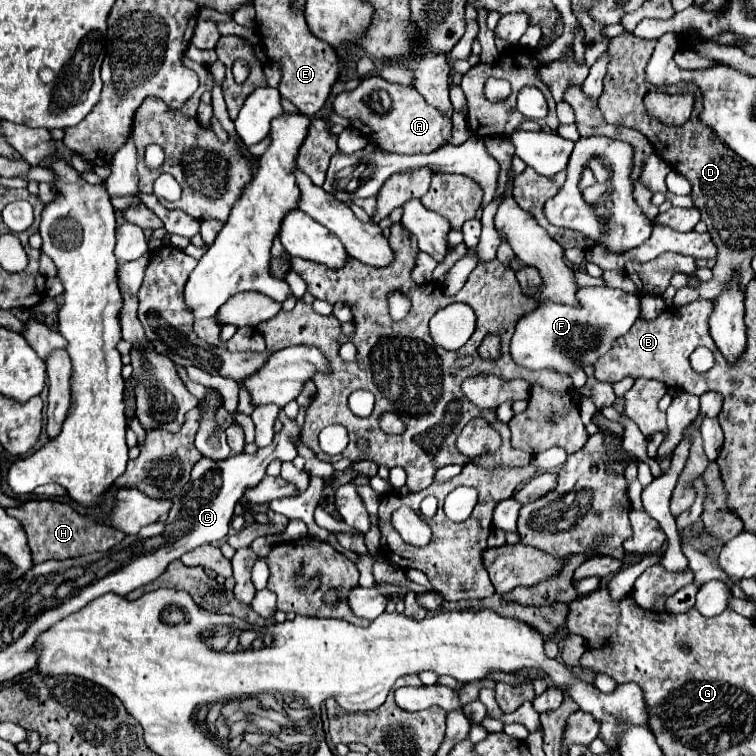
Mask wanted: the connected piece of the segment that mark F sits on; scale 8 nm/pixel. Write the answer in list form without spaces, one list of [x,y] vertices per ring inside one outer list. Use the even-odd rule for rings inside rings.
[[[582,286],[576,292],[576,306],[556,302],[538,302],[538,306],[516,322],[510,342],[510,354],[528,370],[554,370],[570,376],[584,366],[594,366],[596,358],[604,356],[612,342],[624,336],[640,316],[640,298],[620,288]]]

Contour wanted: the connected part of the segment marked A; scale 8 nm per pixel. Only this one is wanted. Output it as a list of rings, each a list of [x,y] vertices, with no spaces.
[[[366,76],[360,80],[358,88],[340,92],[334,98],[334,112],[360,130],[364,136],[372,138],[384,150],[396,154],[428,154],[444,146],[450,136],[452,124],[416,92],[402,84],[386,82],[380,76]]]

